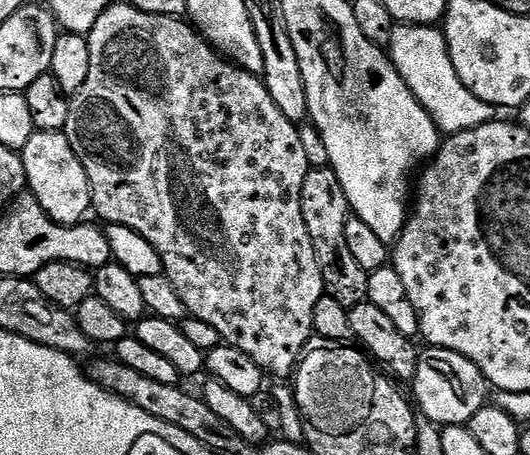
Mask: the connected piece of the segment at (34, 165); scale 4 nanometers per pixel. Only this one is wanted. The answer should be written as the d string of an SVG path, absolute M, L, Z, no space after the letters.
M57 130L37 131L20 153L29 193L36 196L40 208L44 208L46 215L61 226L79 225L85 219L82 217L92 210L90 181L88 172L84 172L84 164L80 164L76 152L72 152L72 144L65 133Z

